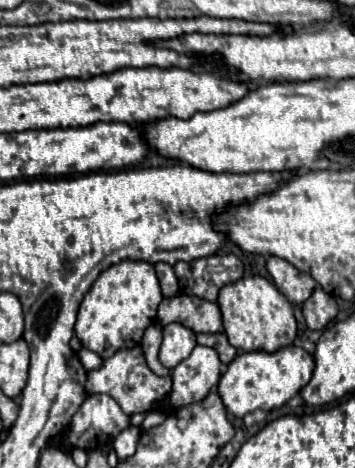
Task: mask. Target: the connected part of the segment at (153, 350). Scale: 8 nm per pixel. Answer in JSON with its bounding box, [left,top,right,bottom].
[142,324,172,376]

